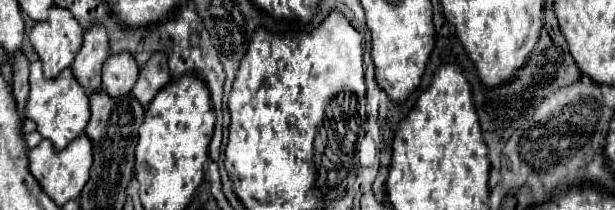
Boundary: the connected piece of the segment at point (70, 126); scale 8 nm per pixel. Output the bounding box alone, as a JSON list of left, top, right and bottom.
[24,61,90,151]

